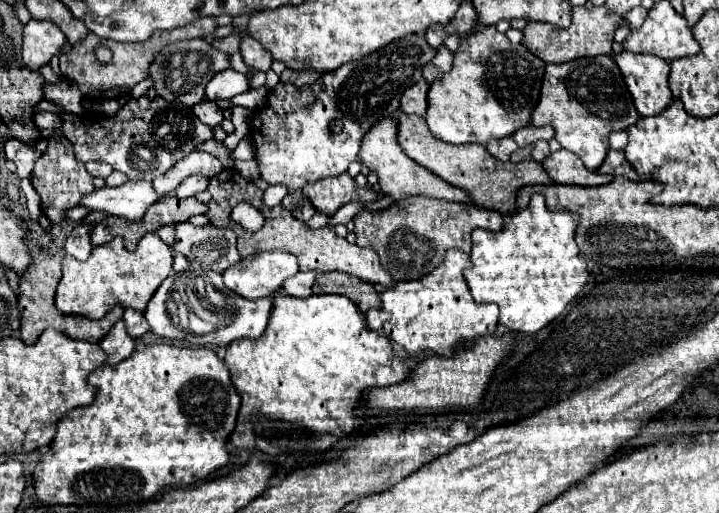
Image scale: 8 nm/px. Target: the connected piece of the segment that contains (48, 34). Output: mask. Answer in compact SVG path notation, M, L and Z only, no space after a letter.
M30 19L24 25L24 43L22 43L22 59L30 71L38 71L46 65L62 47L66 37L52 21L36 21Z

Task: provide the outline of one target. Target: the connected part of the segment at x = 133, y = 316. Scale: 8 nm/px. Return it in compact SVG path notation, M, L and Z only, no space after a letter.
M126 309L124 311L124 325L126 325L126 331L128 331L128 335L130 337L140 337L140 335L144 335L150 327L148 327L148 323L146 323L146 319L144 319L144 315L140 313L140 311L134 311L134 309Z

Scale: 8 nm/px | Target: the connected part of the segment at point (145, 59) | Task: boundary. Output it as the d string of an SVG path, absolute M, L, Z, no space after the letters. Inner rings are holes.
M196 19L184 27L178 27L178 29L172 29L172 31L156 31L146 43L118 43L118 41L106 41L106 39L98 39L92 31L88 33L86 39L74 43L72 51L66 53L66 55L60 55L60 71L66 79L74 81L80 85L80 91L84 97L90 97L90 99L106 99L106 97L116 97L116 95L122 95L126 91L130 91L136 83L144 81L146 79L146 71L148 71L148 65L150 65L150 59L168 43L174 43L176 39L194 39L194 37L204 37L206 31L204 31L204 23L208 19ZM98 43L104 43L106 47L112 49L114 53L114 59L110 63L100 63L96 57L94 57L94 47Z

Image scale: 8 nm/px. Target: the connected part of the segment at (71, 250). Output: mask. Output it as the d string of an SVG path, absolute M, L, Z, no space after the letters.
M86 223L76 225L72 235L64 243L66 255L70 255L70 257L74 257L78 261L86 261L90 251L92 251L92 243L90 243L88 235L90 235L90 225L86 225Z

